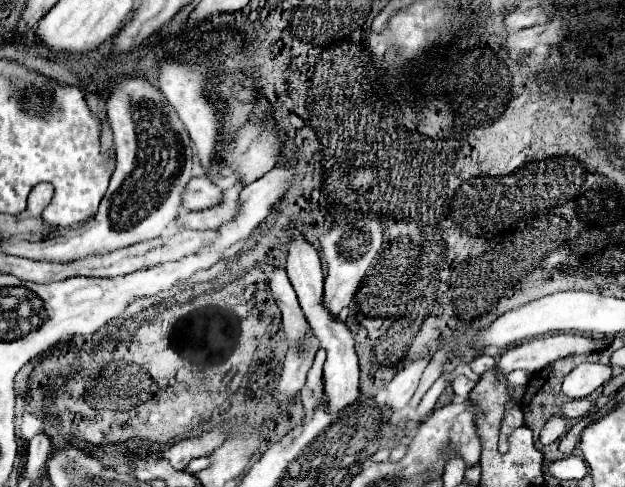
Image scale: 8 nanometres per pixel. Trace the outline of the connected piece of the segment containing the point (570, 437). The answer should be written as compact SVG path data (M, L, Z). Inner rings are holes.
M586 416L586 418L584 418L584 420L580 420L576 426L572 426L572 430L570 430L566 436L562 436L562 438L560 438L560 452L562 452L562 454L572 454L572 450L576 448L578 440L580 440L582 430L584 430L592 420L594 420L592 416Z

